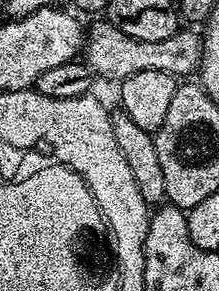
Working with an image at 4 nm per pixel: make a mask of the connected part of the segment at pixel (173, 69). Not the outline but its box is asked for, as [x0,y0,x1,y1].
[85,20,203,80]

